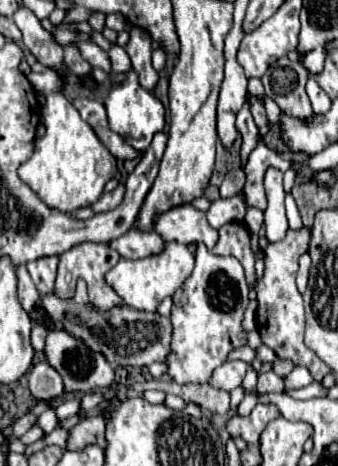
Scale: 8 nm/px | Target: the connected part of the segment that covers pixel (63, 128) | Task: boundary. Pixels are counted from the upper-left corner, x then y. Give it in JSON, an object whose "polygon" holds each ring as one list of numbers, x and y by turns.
{"polygon":[[46,68,42,74,28,74,28,80,46,94,42,108,46,134,34,142,34,154,18,168,18,176,54,210,74,212,94,204,102,196,104,184,116,172,116,158,98,140,92,126,80,118,74,104,62,92,62,78,54,70]]}

